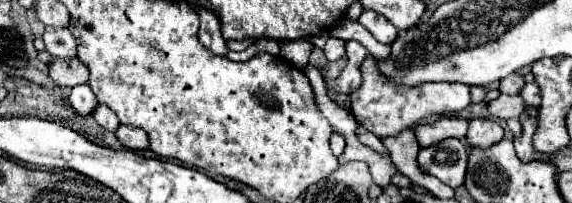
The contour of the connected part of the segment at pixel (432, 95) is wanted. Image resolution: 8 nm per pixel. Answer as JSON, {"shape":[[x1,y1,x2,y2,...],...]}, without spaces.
{"shape":[[374,57,364,59,360,71,362,85,354,93,350,93,350,109,358,125,364,125,376,137,398,135,400,131,418,125,426,115,454,113,470,105,470,87,464,83,422,83,416,87,392,83,378,71,378,61]]}

